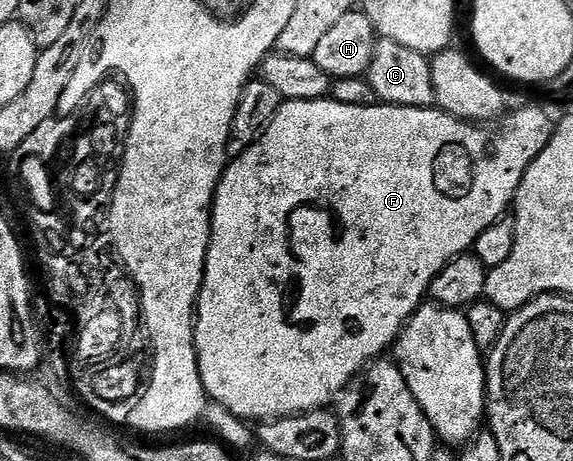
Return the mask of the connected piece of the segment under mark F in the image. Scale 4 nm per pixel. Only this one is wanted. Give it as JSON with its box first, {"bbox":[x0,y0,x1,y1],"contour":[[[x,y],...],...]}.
{"bbox":[193,97,554,421],"contour":[[[331,97],[316,99],[315,101],[285,101],[281,108],[275,113],[273,120],[267,125],[267,129],[261,134],[260,139],[248,144],[245,151],[237,160],[230,162],[221,175],[221,180],[217,186],[217,192],[213,198],[213,220],[211,221],[211,237],[209,238],[209,248],[207,249],[207,261],[205,262],[205,272],[203,273],[203,285],[197,298],[195,308],[195,322],[193,325],[193,340],[197,350],[197,364],[201,380],[205,386],[205,394],[214,403],[221,404],[225,410],[237,416],[238,419],[246,421],[268,421],[270,419],[282,419],[288,415],[301,415],[304,411],[319,411],[328,408],[336,400],[344,387],[361,374],[370,363],[380,360],[381,355],[390,350],[401,336],[402,329],[413,314],[419,310],[426,302],[431,281],[443,268],[447,266],[455,257],[466,254],[476,244],[479,233],[483,229],[491,229],[495,221],[506,218],[507,212],[512,208],[513,198],[517,195],[519,185],[525,176],[525,170],[539,157],[539,153],[551,141],[554,120],[549,120],[549,115],[541,107],[521,107],[518,111],[510,110],[508,114],[500,120],[501,131],[488,131],[490,128],[485,125],[468,122],[464,119],[456,119],[453,115],[448,115],[446,111],[434,109],[433,107],[391,107],[388,105],[378,105],[375,107],[360,107],[359,105],[339,105]]]}

